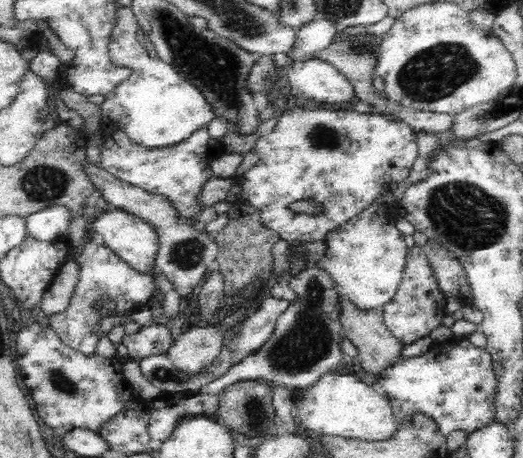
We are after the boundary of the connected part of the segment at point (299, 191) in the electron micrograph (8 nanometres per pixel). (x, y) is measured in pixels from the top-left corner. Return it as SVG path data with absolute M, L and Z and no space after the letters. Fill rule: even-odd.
M295 105L285 109L272 132L261 136L254 145L258 162L241 178L240 203L253 207L265 227L269 227L287 242L323 239L329 231L341 227L383 193L395 191L401 181L405 181L419 149L417 131L406 123L391 121L381 114L371 114L346 110L346 107L314 107ZM310 201L318 205L315 212L301 215L291 210L293 202Z

